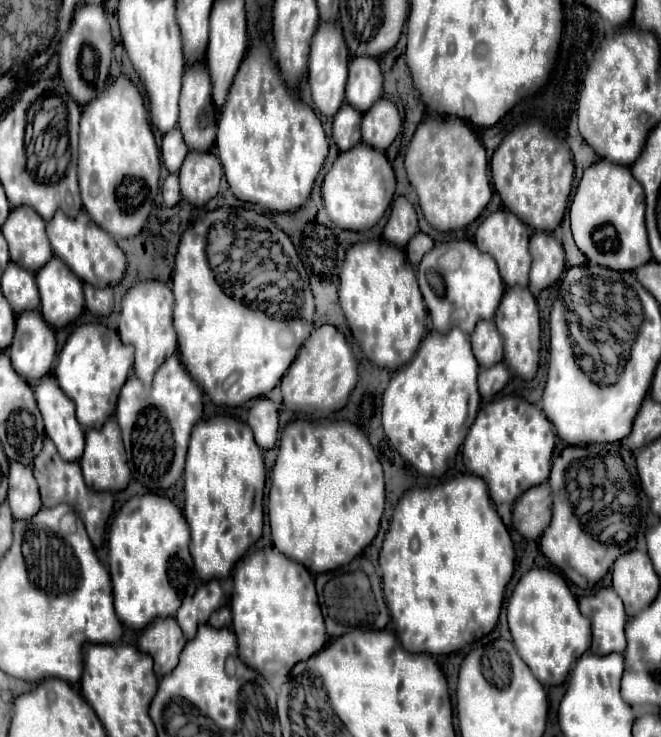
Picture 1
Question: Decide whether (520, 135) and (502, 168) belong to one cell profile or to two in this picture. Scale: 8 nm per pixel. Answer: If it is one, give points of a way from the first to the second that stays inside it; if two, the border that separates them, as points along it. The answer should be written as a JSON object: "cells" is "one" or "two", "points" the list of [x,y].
{"cells":"one","points":[[500,154]]}

